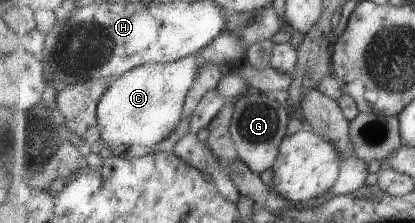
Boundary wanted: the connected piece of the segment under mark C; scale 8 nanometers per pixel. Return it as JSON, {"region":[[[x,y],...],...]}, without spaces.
{"region":[[[222,33],[200,52],[180,59],[173,63],[147,64],[136,67],[121,76],[115,83],[109,85],[108,90],[101,96],[97,106],[98,124],[101,140],[104,145],[109,145],[115,150],[130,148],[130,146],[156,146],[168,136],[176,132],[184,114],[184,107],[188,92],[191,91],[195,78],[199,75],[200,67],[208,63],[220,63],[226,69],[227,62],[238,62],[248,49],[242,39],[231,33]]]}

